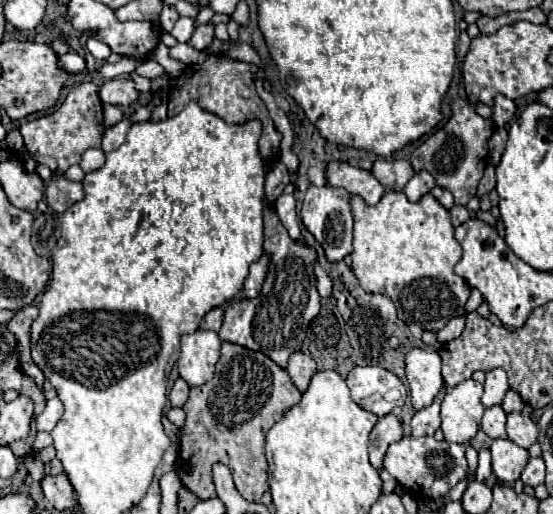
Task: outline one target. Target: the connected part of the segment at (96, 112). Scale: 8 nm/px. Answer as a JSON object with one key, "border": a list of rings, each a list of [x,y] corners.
{"border":[[[85,82],[85,84],[79,84],[79,86],[71,88],[69,96],[65,98],[65,102],[61,104],[59,110],[55,110],[49,116],[25,122],[19,130],[23,134],[25,148],[35,158],[35,162],[49,166],[55,172],[55,176],[65,176],[65,172],[67,172],[69,166],[81,162],[81,156],[83,156],[85,150],[89,150],[89,148],[101,148],[101,138],[103,138],[103,132],[105,132],[105,124],[103,124],[103,104],[99,100],[99,86]]]}

